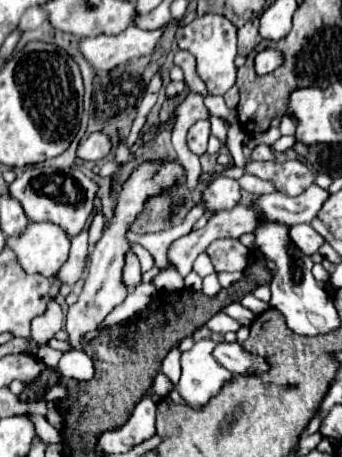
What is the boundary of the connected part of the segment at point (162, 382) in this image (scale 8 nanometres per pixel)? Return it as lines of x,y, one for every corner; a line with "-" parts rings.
159,373
155,377
155,383
153,383
153,389
151,391
157,393
157,395
161,395
161,397
167,397
171,393
171,389
173,389
173,385
169,383
169,379
163,373

